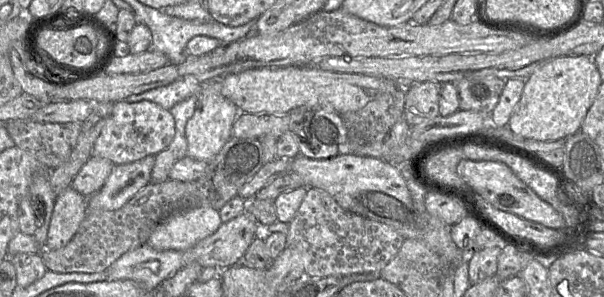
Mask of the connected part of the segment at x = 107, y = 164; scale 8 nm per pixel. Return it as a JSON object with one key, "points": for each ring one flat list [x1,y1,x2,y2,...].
{"points":[[91,156,74,177,70,186,83,197,89,198,100,190,113,167,110,160]]}

